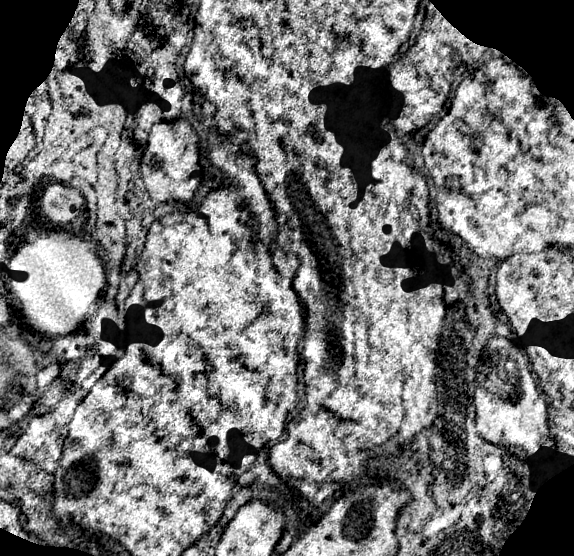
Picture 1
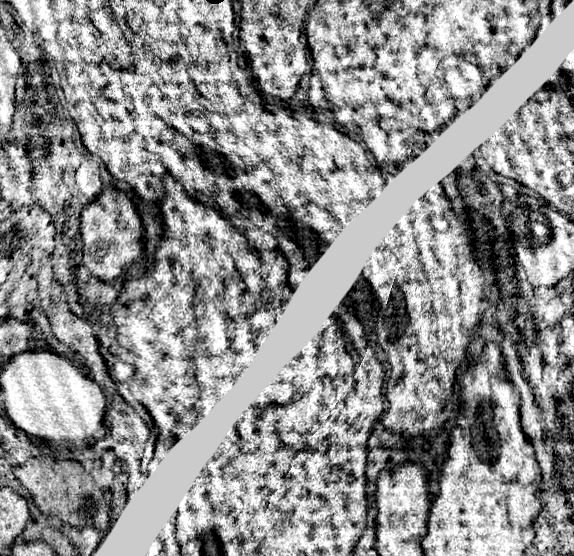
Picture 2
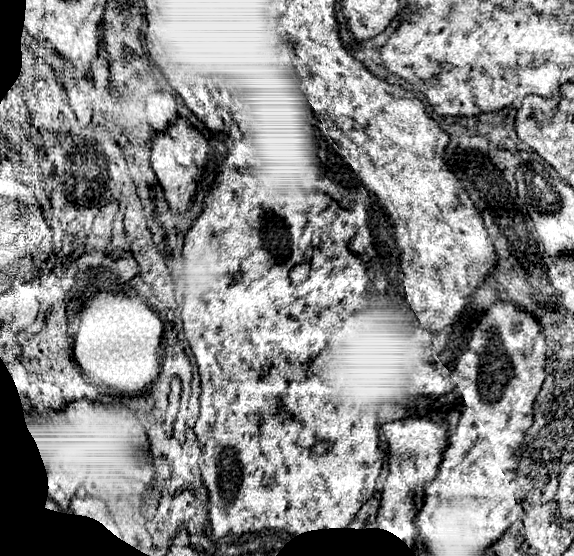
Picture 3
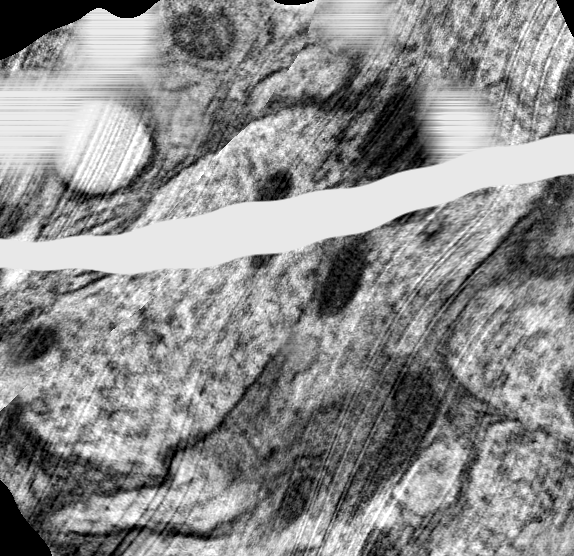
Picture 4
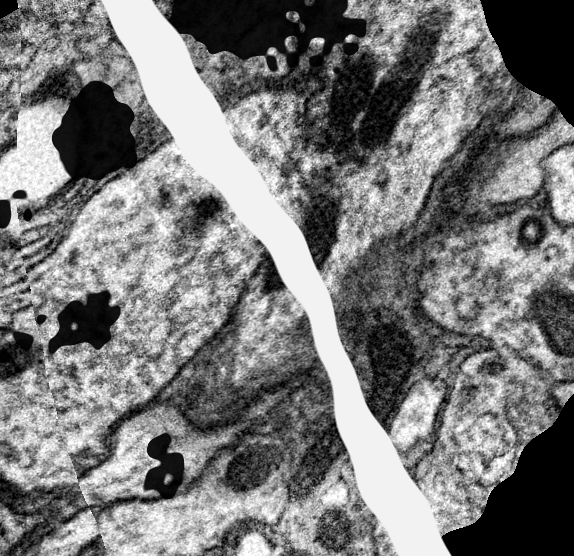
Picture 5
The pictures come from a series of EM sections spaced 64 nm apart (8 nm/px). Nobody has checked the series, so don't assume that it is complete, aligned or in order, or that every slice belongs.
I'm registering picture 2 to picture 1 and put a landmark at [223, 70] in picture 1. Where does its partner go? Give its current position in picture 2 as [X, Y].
[113, 136]

